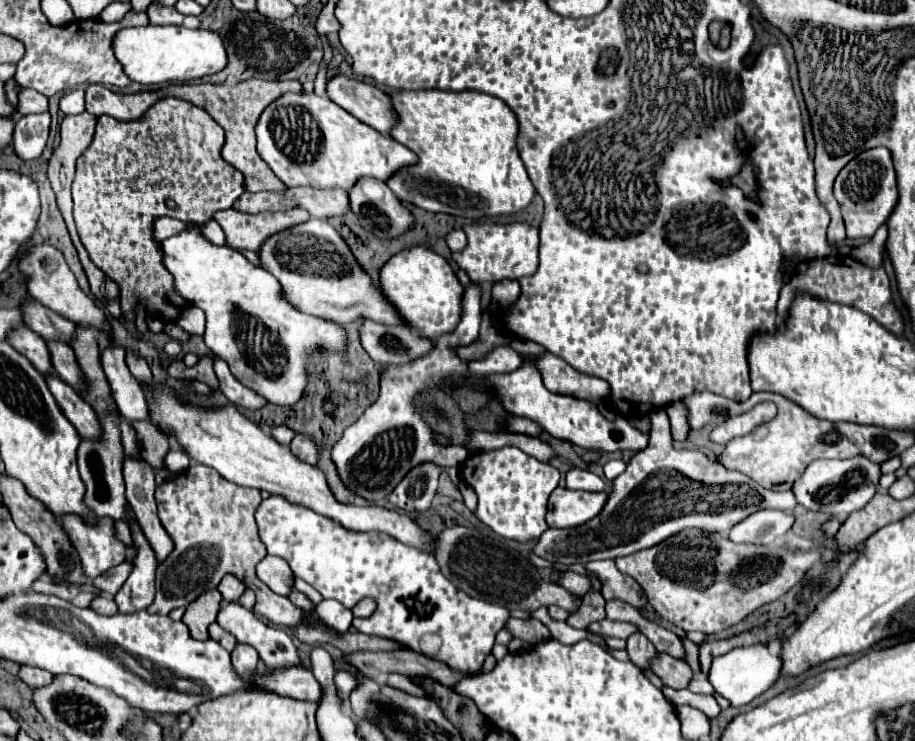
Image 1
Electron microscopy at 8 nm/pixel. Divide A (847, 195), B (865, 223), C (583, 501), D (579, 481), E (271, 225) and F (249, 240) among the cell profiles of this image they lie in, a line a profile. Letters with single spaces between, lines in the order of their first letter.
A B
C
D
E F

